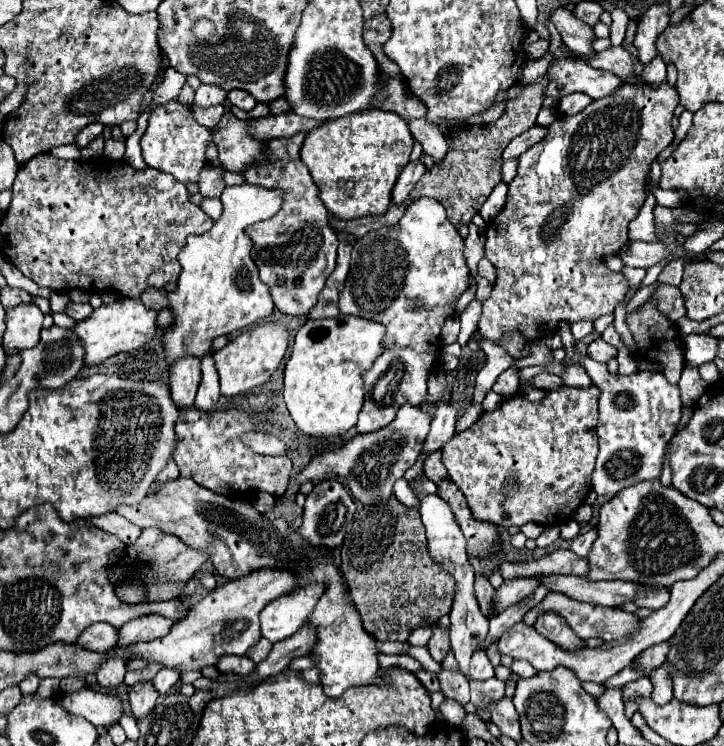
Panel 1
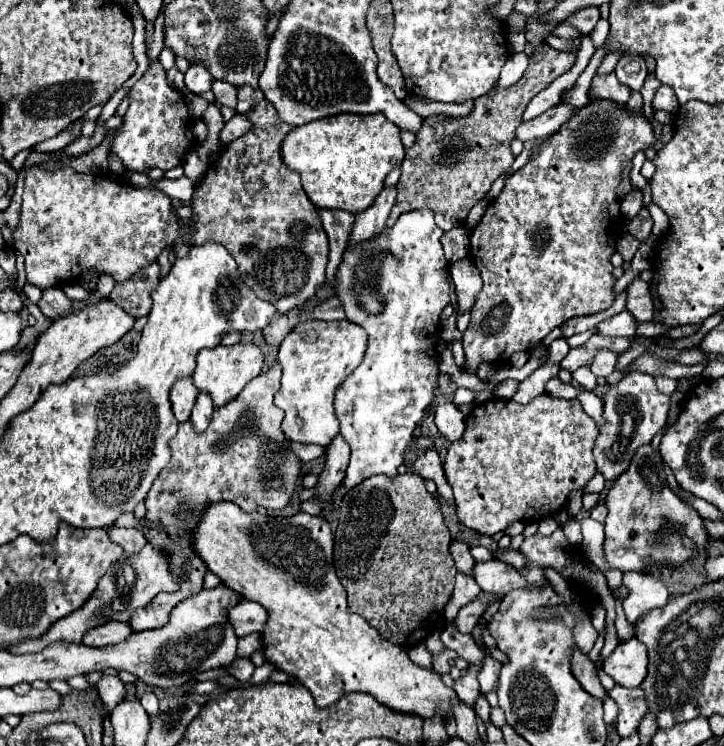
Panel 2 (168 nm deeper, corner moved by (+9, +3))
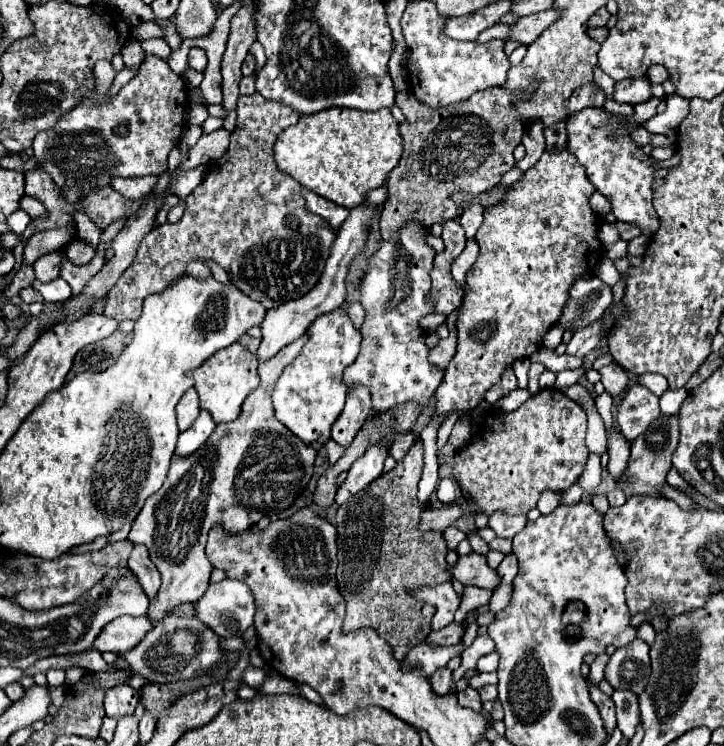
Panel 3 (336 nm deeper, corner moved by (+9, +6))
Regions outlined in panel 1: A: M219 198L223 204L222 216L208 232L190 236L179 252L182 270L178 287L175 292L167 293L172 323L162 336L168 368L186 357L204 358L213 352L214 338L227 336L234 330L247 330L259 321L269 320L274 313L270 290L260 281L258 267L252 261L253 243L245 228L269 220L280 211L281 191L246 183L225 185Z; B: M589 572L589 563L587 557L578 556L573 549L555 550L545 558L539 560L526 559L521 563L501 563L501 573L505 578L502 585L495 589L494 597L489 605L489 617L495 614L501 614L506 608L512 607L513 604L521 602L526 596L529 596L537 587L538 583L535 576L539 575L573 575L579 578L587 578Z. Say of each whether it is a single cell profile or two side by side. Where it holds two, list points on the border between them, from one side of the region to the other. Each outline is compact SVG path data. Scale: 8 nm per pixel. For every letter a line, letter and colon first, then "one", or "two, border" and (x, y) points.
A: one
B: two, border (533, 578), (531, 576), (516, 576), (505, 579)

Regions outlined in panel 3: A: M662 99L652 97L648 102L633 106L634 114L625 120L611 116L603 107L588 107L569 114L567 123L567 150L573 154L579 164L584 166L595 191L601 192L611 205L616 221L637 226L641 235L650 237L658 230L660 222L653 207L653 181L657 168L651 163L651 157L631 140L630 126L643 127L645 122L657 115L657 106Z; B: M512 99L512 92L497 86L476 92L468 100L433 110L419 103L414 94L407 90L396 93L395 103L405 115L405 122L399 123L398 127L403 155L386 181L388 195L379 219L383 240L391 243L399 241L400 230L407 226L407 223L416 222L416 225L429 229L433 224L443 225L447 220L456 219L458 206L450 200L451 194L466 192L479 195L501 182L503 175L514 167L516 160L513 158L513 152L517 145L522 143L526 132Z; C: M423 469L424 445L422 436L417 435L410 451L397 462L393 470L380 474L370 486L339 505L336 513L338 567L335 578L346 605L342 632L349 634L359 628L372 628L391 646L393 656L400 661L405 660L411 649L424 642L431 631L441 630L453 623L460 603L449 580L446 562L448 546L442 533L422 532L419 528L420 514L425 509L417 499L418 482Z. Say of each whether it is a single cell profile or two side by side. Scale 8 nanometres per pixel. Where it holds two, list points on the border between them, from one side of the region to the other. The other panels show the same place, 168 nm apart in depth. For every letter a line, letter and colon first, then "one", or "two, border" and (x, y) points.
A: one
B: one
C: two, border (448, 581), (416, 586), (410, 592), (412, 597), (434, 608), (430, 620), (431, 630)

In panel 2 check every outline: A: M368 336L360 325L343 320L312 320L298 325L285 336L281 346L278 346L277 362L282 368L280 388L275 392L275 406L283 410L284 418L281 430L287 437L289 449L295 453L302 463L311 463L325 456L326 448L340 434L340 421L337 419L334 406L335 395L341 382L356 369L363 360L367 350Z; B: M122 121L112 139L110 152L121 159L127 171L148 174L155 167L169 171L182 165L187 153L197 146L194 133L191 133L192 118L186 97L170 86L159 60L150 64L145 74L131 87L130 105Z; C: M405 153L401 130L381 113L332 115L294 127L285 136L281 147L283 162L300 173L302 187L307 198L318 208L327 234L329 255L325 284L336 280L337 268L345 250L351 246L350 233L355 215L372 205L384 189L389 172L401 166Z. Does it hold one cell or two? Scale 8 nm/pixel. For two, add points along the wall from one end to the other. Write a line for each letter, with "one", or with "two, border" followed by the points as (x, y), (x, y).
A: two, border (288, 440), (290, 439), (297, 443), (312, 443), (325, 448)
B: one
C: two, border (318, 209), (341, 209), (347, 210), (354, 215)

